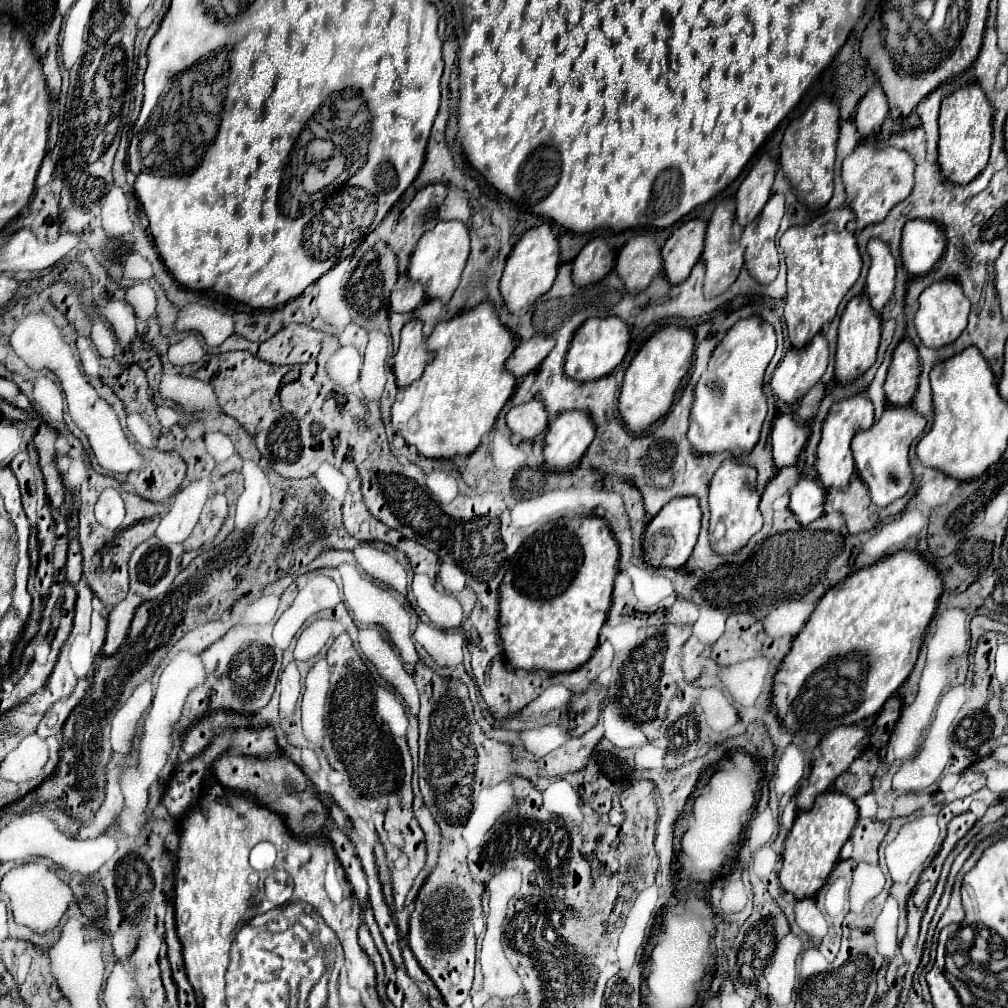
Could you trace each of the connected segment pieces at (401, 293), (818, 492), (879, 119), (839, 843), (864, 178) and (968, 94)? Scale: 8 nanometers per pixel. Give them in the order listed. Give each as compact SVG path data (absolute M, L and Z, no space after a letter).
M407 279L403 289L391 291L391 311L409 313L425 299L425 287L417 281Z
M801 475L797 483L791 487L791 503L789 509L795 513L801 525L809 525L817 517L823 515L825 493L817 479L809 479Z
M875 83L863 95L863 99L859 101L857 111L855 111L855 125L857 125L863 139L879 133L887 111L889 111L887 97L885 97L885 93L881 89L881 83Z
M825 791L815 799L809 811L801 811L791 827L791 833L783 851L783 867L779 871L781 887L795 899L815 897L815 893L825 885L829 873L839 861L839 851L849 839L859 817L859 809L853 799L839 791Z
M875 139L861 141L843 161L843 183L847 193L847 205L853 209L855 219L847 223L849 231L865 229L867 225L881 223L887 213L907 199L913 191L915 161L911 153L895 147L879 147Z
M969 83L943 97L939 111L939 167L953 183L969 183L983 171L991 149L993 107L979 83Z

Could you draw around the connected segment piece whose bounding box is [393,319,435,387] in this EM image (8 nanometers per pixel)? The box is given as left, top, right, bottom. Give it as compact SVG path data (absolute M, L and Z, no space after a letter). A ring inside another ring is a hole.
M413 319L403 325L401 329L401 343L395 353L393 373L397 377L397 387L409 385L415 379L421 377L421 371L425 365L433 359L433 351L427 349L423 333L421 333L421 321Z

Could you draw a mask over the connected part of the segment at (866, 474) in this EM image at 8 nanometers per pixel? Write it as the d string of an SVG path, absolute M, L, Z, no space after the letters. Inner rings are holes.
M889 405L883 411L881 419L875 421L867 431L855 433L851 441L855 469L863 479L863 483L869 487L871 503L875 507L883 509L893 501L901 499L909 491L913 481L913 473L909 467L909 447L923 433L925 425L927 425L927 419L921 413L917 413L911 405L903 405L903 407Z

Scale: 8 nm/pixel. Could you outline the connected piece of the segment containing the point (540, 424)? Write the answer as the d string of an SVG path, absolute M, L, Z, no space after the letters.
M533 397L531 401L511 407L507 413L507 425L513 433L521 435L523 439L535 439L547 429L549 413L545 409L545 403L539 397Z

